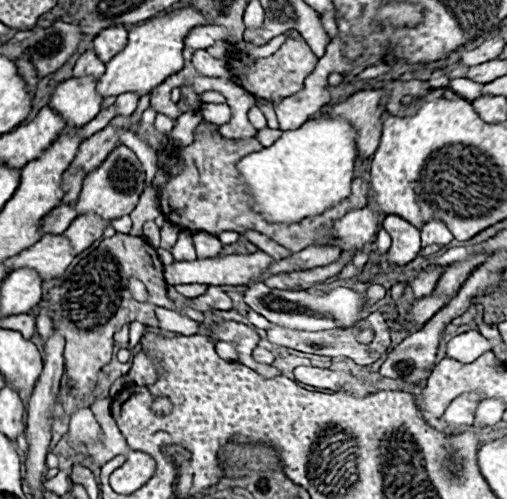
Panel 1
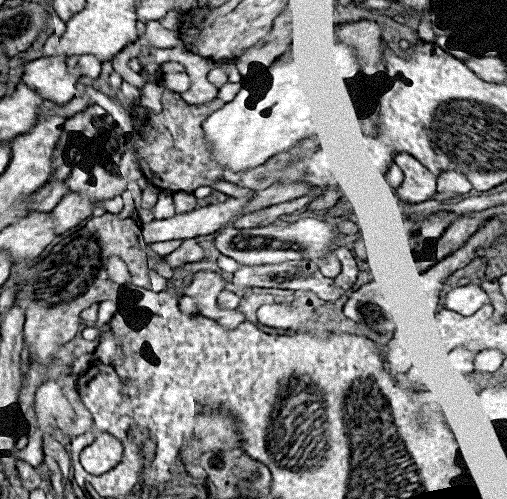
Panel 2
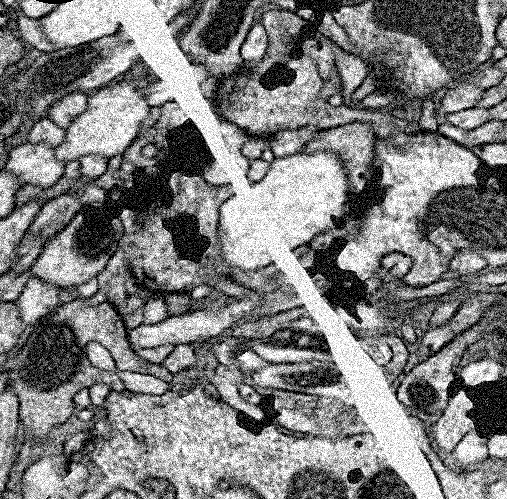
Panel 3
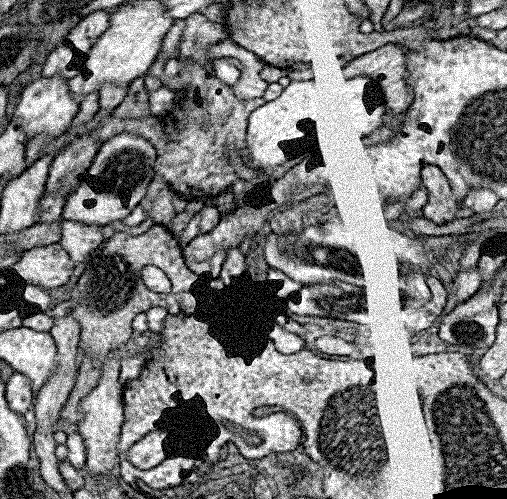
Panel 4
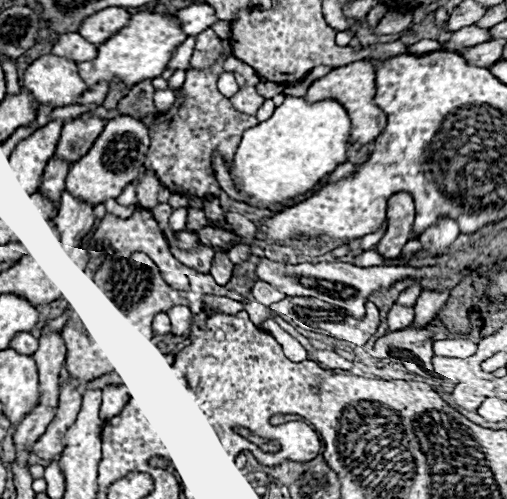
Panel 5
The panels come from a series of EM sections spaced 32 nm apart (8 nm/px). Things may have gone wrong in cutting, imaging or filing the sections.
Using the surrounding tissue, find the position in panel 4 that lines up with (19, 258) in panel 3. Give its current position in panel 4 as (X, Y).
(47, 208)

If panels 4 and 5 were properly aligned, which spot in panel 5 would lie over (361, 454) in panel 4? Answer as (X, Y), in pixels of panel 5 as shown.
(386, 465)

